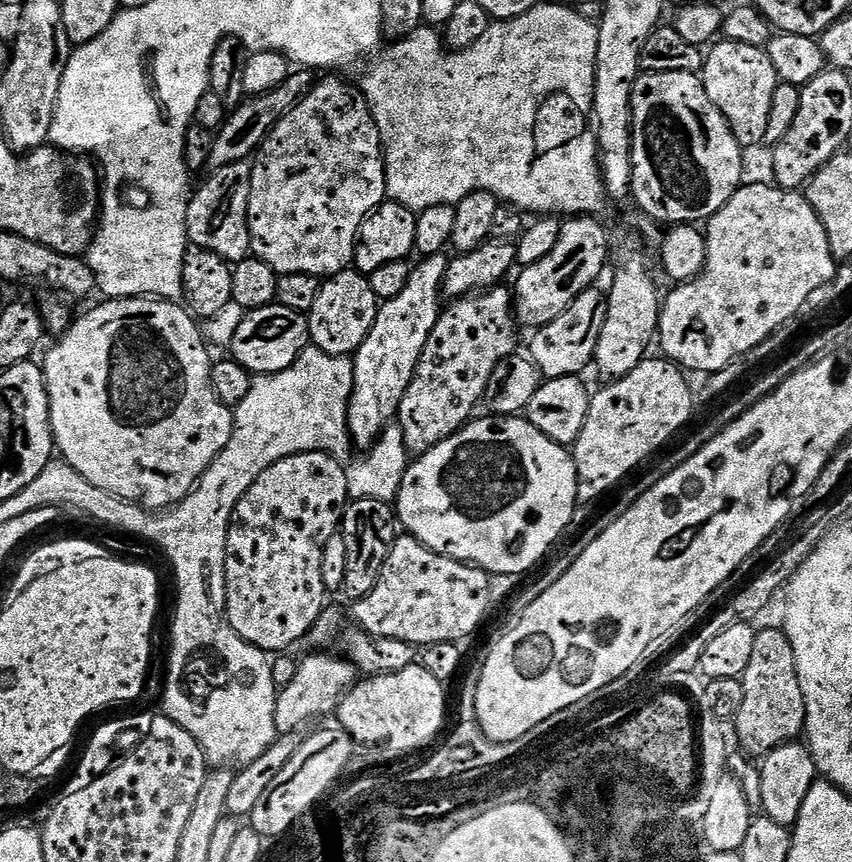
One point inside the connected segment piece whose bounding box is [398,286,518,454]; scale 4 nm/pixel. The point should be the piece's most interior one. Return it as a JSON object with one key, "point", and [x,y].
{"point":[477,331]}

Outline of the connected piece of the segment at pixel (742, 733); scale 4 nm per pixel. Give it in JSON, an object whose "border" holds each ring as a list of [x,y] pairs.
{"border":[[[779,627],[760,628],[754,638],[754,650],[751,651],[750,663],[740,677],[742,698],[736,708],[736,736],[740,739],[739,747],[753,758],[763,758],[767,752],[782,744],[797,739],[796,735],[804,732],[806,722],[806,702],[802,694],[802,686],[798,682],[798,672],[794,662],[794,648],[790,646],[790,638]]]}

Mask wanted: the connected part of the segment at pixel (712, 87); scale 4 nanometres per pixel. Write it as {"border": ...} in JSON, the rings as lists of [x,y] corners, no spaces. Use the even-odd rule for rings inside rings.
{"border":[[[721,39],[707,49],[702,69],[702,79],[710,102],[722,110],[736,141],[742,146],[760,144],[770,112],[770,102],[777,86],[776,71],[764,48],[739,44]]]}

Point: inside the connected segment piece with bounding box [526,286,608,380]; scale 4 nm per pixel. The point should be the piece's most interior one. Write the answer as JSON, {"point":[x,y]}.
{"point":[564,347]}

